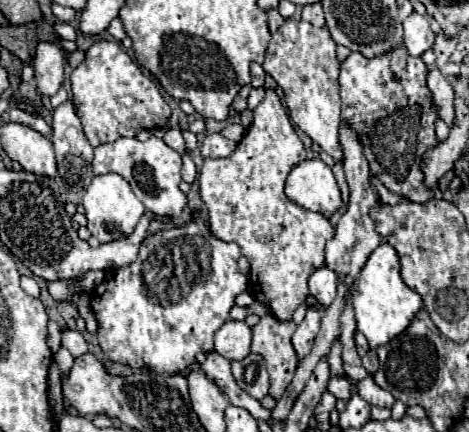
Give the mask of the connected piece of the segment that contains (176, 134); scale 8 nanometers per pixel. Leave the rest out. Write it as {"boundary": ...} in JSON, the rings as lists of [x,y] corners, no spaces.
{"boundary":[[[168,129],[168,131],[166,131],[166,137],[164,137],[164,143],[166,143],[168,147],[172,147],[174,151],[178,151],[180,155],[188,153],[186,143],[184,143],[184,139],[182,139],[182,135],[180,135],[180,129]]]}

